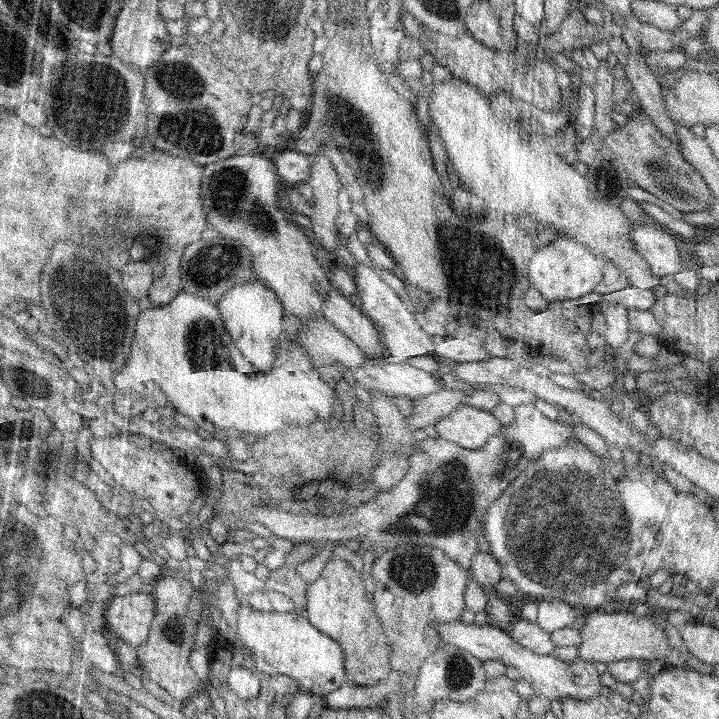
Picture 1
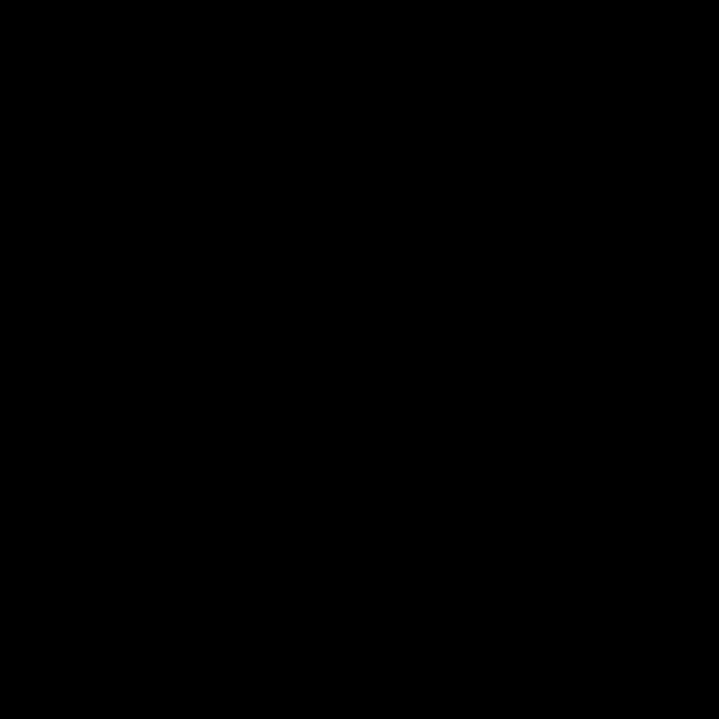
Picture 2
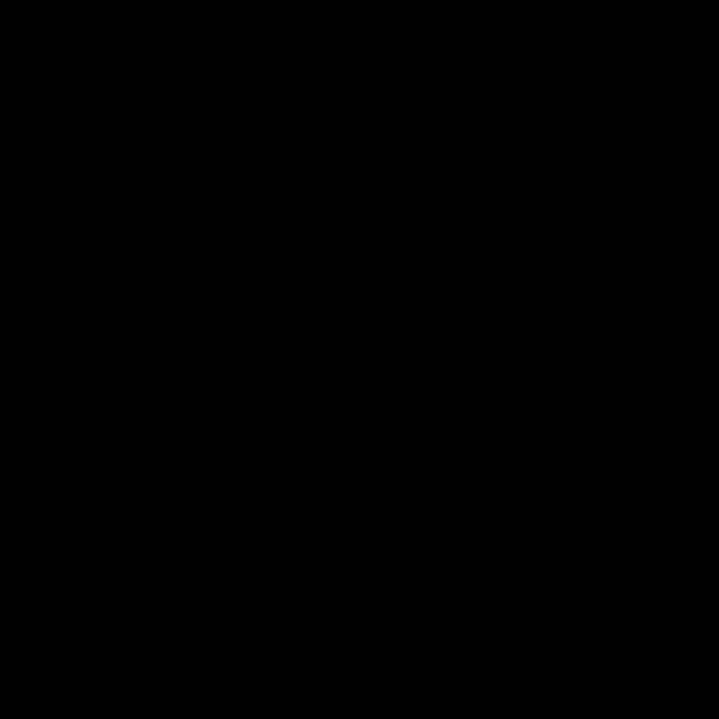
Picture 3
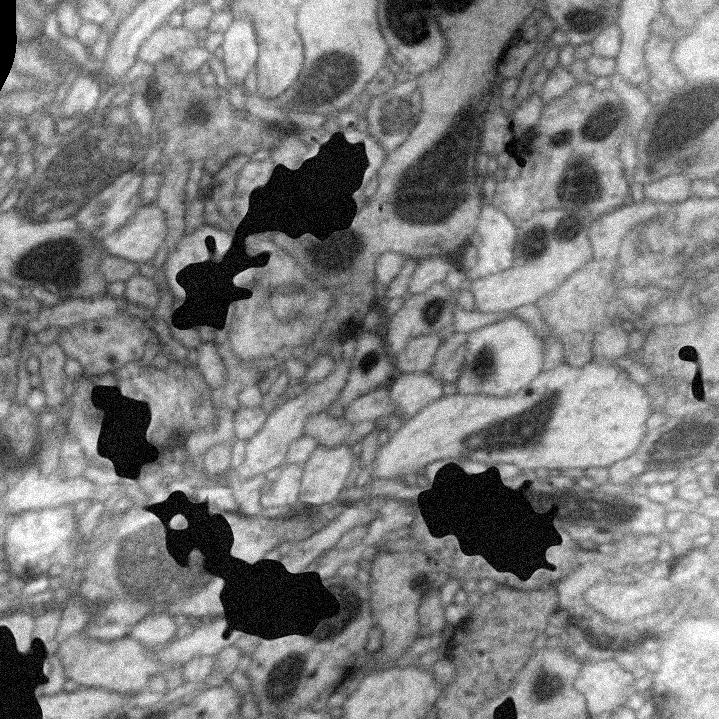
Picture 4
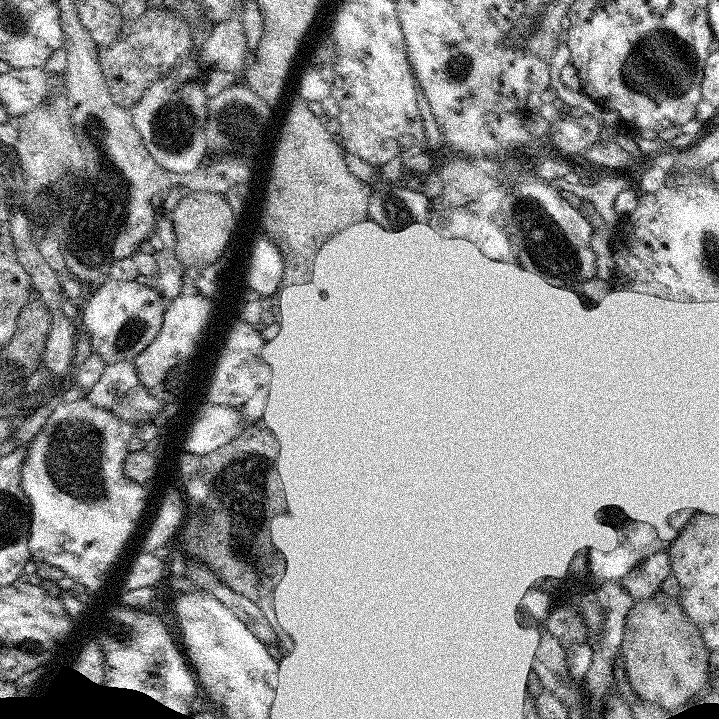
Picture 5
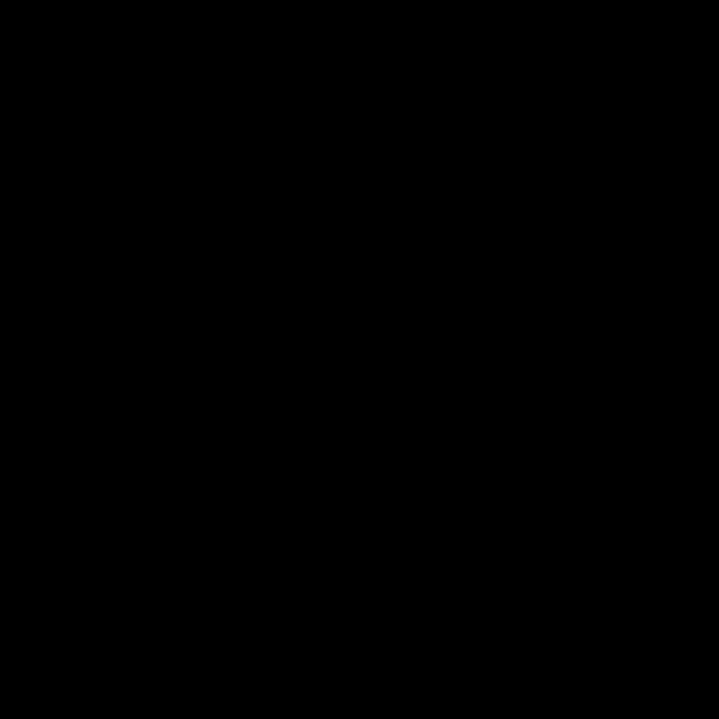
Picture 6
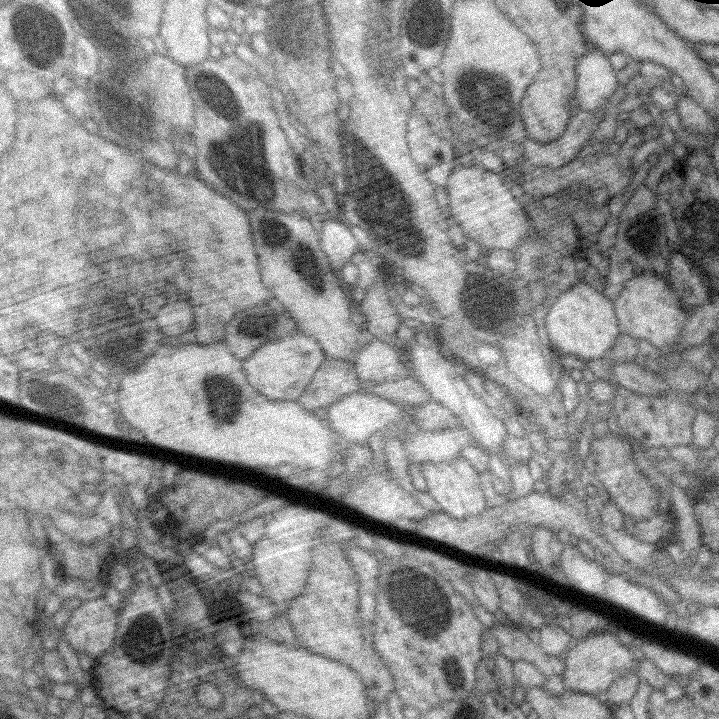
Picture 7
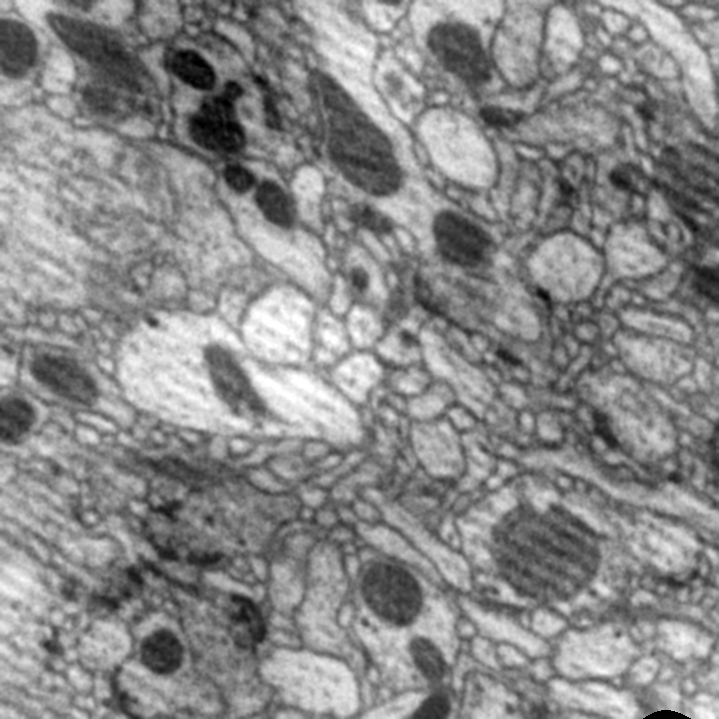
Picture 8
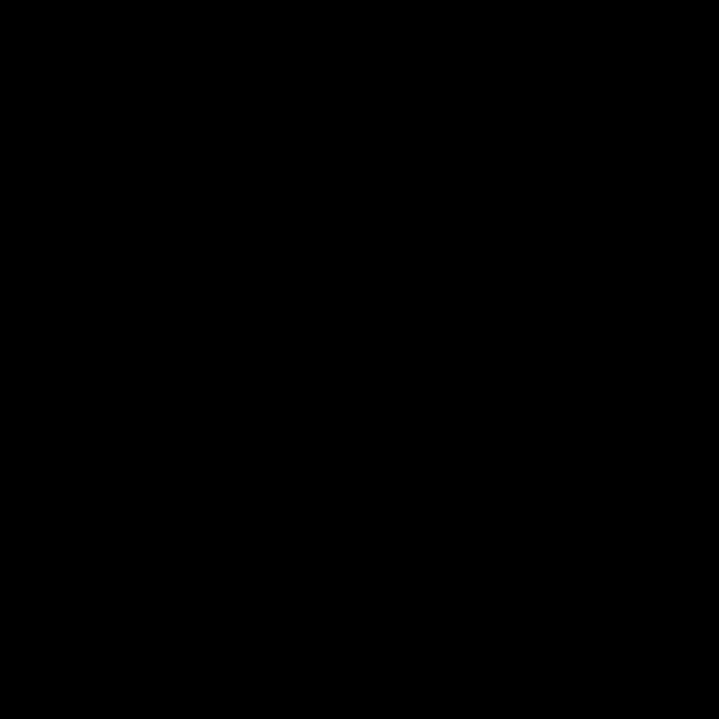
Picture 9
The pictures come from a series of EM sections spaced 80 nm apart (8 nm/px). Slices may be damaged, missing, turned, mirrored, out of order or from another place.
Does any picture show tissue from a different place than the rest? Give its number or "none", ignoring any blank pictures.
5

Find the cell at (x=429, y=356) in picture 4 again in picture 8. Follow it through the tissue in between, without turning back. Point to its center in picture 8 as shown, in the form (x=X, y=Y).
(x=367, y=325)

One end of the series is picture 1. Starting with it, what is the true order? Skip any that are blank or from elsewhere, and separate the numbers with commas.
1, 7, 8, 4

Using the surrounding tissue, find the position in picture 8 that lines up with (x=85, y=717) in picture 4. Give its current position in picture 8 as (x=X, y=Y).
(x=599, y=709)

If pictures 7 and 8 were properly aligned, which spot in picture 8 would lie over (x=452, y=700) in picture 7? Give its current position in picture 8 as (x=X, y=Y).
(x=427, y=679)

